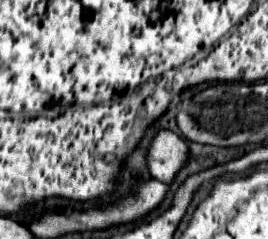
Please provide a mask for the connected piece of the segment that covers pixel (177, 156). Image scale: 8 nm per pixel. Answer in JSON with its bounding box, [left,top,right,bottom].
[148,131,190,183]

